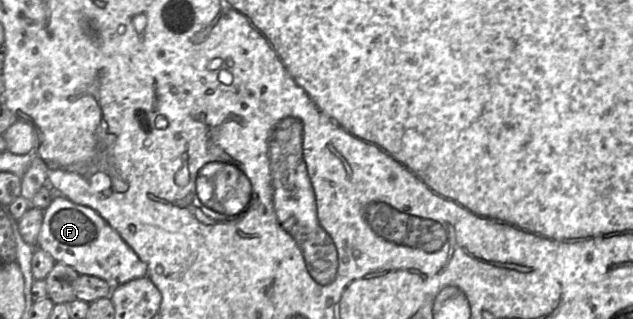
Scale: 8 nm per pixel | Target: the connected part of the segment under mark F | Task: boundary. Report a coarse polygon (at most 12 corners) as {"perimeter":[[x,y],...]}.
{"perimeter":[[62,195],[37,247],[112,288],[146,263],[98,212]]}

